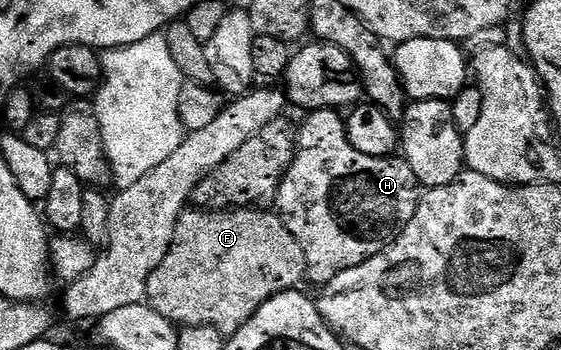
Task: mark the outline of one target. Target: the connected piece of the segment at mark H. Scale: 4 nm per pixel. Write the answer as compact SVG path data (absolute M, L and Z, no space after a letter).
M313 110L296 135L296 155L290 168L280 180L274 203L284 227L302 244L306 256L307 281L326 284L342 272L378 256L414 220L414 212L422 197L420 181L403 157L375 158L354 148L348 139L348 127L343 117L334 110Z

